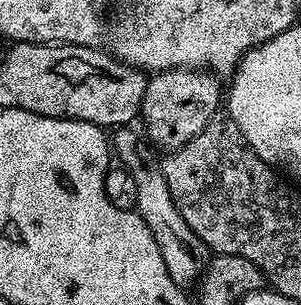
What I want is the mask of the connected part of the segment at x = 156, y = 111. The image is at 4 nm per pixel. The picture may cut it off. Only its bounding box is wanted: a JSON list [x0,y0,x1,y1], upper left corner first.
[139,67,222,152]

